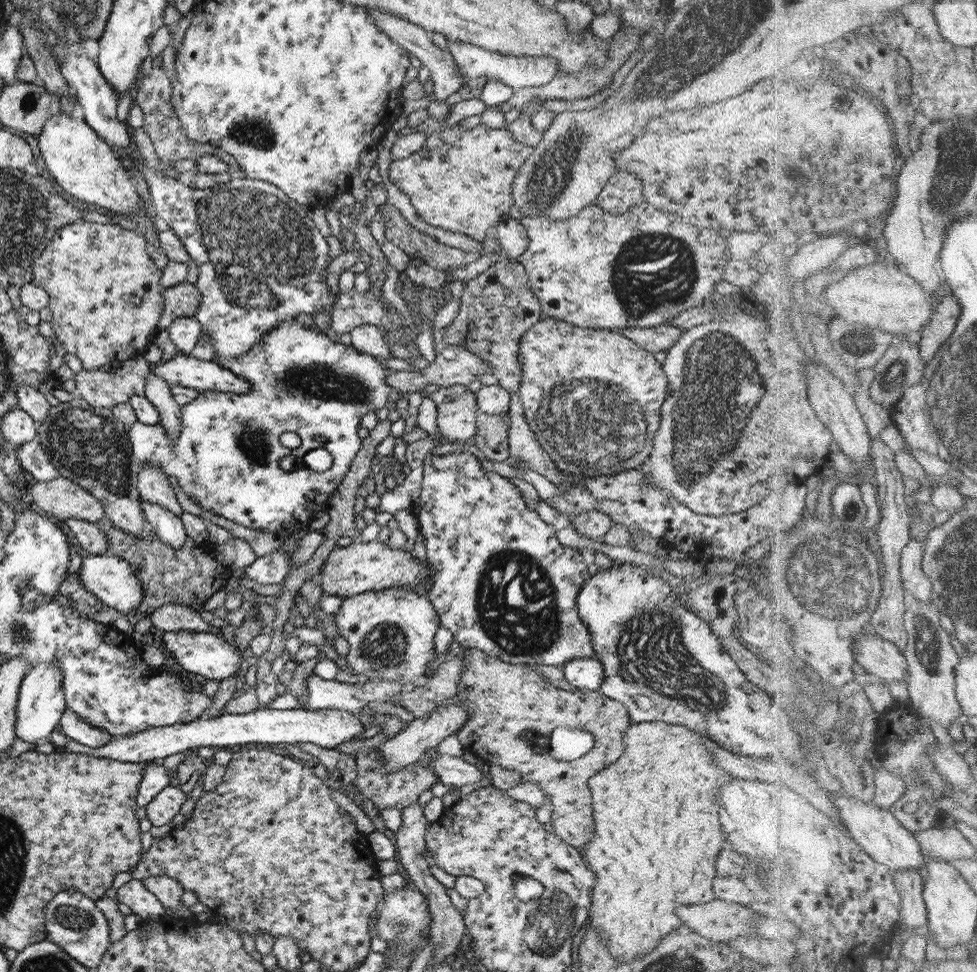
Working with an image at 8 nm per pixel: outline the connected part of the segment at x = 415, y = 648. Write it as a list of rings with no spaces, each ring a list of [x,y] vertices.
[[[385,588],[377,592],[363,592],[345,597],[336,611],[339,612],[335,617],[336,634],[343,636],[348,644],[349,651],[345,659],[353,674],[365,676],[369,682],[398,682],[405,691],[425,682],[425,669],[436,655],[433,650],[433,637],[440,626],[439,616],[433,611],[426,596],[411,592],[409,588]]]

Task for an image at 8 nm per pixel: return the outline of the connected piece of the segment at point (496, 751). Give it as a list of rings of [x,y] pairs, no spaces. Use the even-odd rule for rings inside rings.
[[[464,649],[461,657],[462,660],[465,661],[465,668],[463,668],[463,674],[461,674],[461,678],[456,684],[455,699],[458,700],[458,703],[462,704],[466,710],[468,710],[468,719],[457,730],[457,738],[463,750],[473,753],[479,760],[483,760],[483,762],[486,762],[488,765],[499,765],[503,768],[507,768],[507,770],[516,770],[521,776],[521,783],[535,783],[537,786],[540,786],[544,794],[547,794],[548,802],[551,802],[552,809],[549,823],[552,825],[553,832],[557,836],[560,836],[567,844],[570,844],[573,848],[576,848],[579,852],[581,852],[585,841],[588,841],[592,837],[593,828],[593,818],[591,818],[587,808],[585,782],[592,774],[595,774],[598,770],[605,768],[608,764],[615,762],[624,751],[622,736],[624,735],[623,732],[630,724],[625,707],[621,703],[603,696],[603,694],[601,694],[598,690],[565,691],[547,682],[543,683],[533,676],[534,673],[528,666],[507,664],[502,662],[502,660],[499,660],[497,657],[486,655],[482,651],[477,651],[476,649]],[[569,729],[585,730],[594,736],[593,746],[591,749],[574,760],[569,760],[569,752],[567,752],[567,748],[569,748],[569,746],[567,746],[567,742],[563,744],[563,740],[567,740],[567,738],[561,738],[561,732],[569,732]],[[527,730],[530,730],[534,734],[534,737],[530,742],[525,741],[525,739],[521,737],[521,734],[523,734],[523,732],[527,732]]]

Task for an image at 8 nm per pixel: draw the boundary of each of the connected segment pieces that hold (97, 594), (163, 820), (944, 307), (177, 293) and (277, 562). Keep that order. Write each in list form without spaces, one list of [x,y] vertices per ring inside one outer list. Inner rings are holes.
[[[108,553],[103,555],[88,555],[81,560],[81,566],[77,571],[78,581],[81,587],[90,593],[93,597],[103,602],[105,606],[110,607],[122,613],[135,611],[141,604],[143,598],[143,589],[140,582],[133,575],[128,563]]]
[[[165,786],[145,806],[147,820],[153,826],[170,823],[171,818],[178,815],[180,807],[185,803],[186,795],[183,787]]]
[[[952,293],[945,295],[937,303],[932,321],[921,330],[922,339],[919,344],[926,366],[933,362],[941,348],[952,338],[961,316],[961,309],[959,301]]]
[[[183,282],[161,291],[164,309],[157,326],[167,329],[176,316],[194,316],[202,297],[193,283]]]
[[[278,549],[273,554],[257,557],[251,565],[244,568],[244,576],[259,584],[277,584],[287,575],[287,563],[289,558]]]

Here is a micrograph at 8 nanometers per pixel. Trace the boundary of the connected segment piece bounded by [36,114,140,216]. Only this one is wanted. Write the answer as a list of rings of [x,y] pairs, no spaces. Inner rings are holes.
[[[53,114],[36,137],[47,170],[65,193],[117,216],[134,214],[140,206],[132,173],[124,166],[123,159],[85,122],[73,120],[69,115]]]

